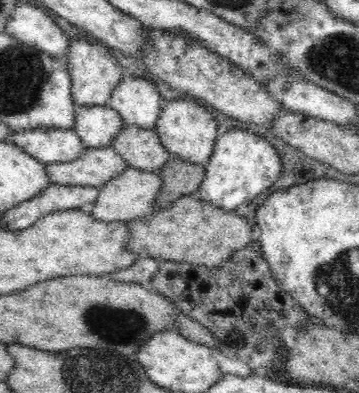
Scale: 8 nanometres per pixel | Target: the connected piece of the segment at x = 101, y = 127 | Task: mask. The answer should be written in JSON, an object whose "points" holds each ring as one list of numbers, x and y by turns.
{"points":[[109,105,77,106,75,109,74,130,86,148,112,146,124,127,122,116]]}

